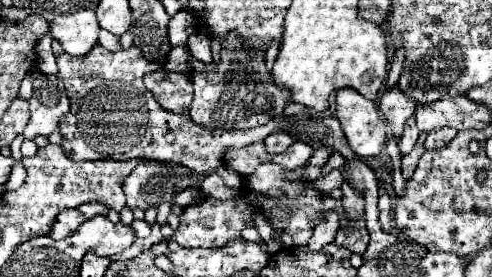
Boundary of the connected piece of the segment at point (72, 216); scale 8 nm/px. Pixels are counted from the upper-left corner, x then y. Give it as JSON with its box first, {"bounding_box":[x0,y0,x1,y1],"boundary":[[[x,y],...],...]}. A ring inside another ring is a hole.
{"bounding_box":[49,209,87,239],"boundary":[[[67,209],[65,213],[61,213],[61,215],[57,217],[57,221],[55,221],[55,225],[53,225],[53,229],[51,229],[49,235],[53,235],[55,239],[63,239],[63,237],[67,237],[69,233],[77,231],[77,227],[79,227],[81,223],[85,223],[85,221],[87,221],[87,217],[85,217],[81,211],[77,211],[77,209]]]}

